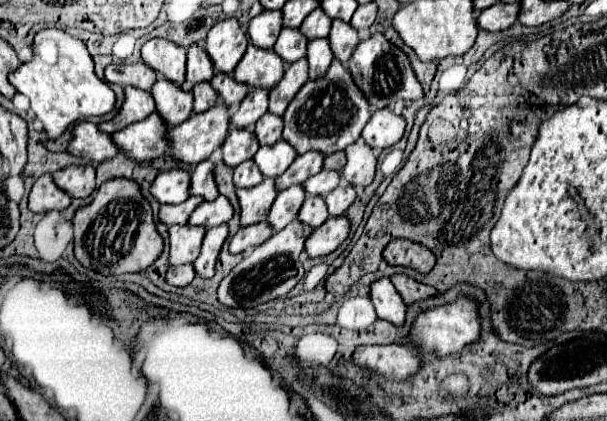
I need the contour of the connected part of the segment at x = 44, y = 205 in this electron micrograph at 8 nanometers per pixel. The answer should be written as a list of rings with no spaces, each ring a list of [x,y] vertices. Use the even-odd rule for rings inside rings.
[[[49,174],[41,176],[29,194],[29,210],[31,212],[51,212],[51,210],[65,210],[71,204],[71,198],[59,190]]]

